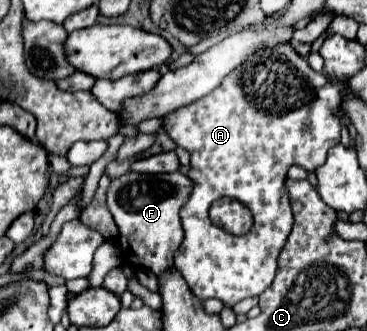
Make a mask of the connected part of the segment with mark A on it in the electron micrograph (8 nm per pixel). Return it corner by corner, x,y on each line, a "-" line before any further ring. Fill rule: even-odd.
283,43
273,51
263,51
261,55
253,55
253,59
245,59
245,63
237,67
233,75
227,75
221,87
205,95
205,99
197,99
197,103
181,107
181,111
163,115
163,129
169,139
191,155
187,177
193,181
193,189
189,201
181,207
185,239
175,253
175,269
185,277
199,299
217,297
227,307
233,307
245,297
261,295
261,291
273,283
277,257
293,227
293,211
285,185
287,169
299,165
305,171
315,171
325,163
327,151
341,141
341,125
333,113
333,95
337,95
337,85
323,73
313,71
291,43
-
219,197
233,197
249,207
253,213
253,227
249,233
241,237
229,235
211,223
209,207

